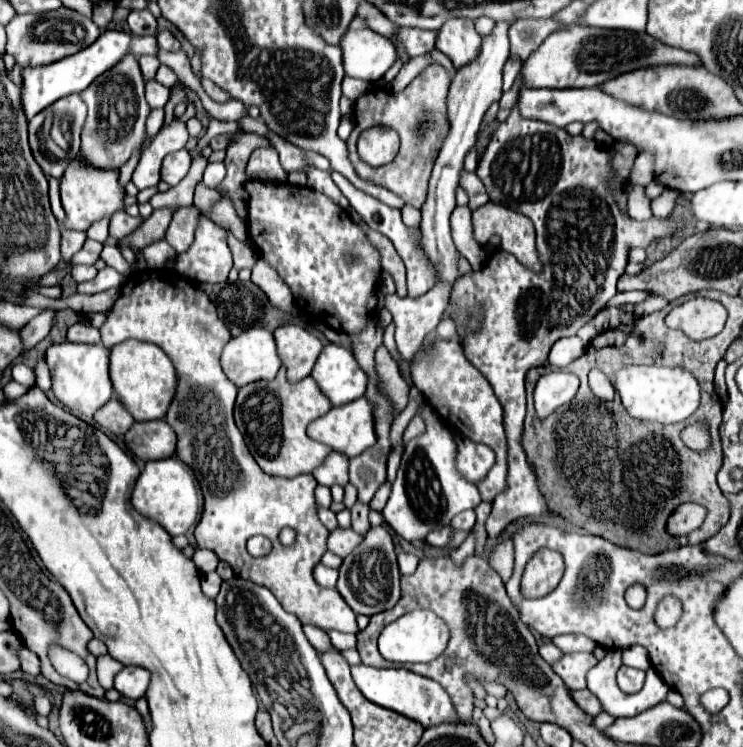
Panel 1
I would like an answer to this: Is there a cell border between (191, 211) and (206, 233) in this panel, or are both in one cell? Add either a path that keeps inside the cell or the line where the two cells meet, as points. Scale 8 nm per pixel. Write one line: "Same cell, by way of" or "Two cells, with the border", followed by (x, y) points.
Two cells, with the border (178, 254), (186, 252), (189, 249), (189, 246), (191, 246), (191, 244), (193, 243), (194, 235), (200, 217), (203, 214)

